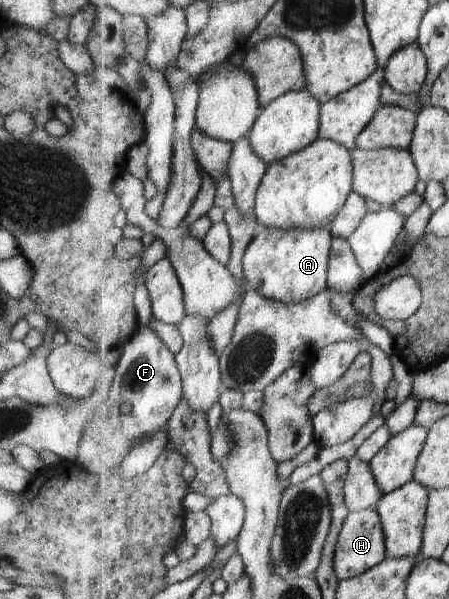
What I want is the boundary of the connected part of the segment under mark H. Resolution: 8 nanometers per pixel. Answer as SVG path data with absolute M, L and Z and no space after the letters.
M376 508L351 512L344 521L334 553L334 568L341 581L354 578L378 566L387 558L383 520Z

